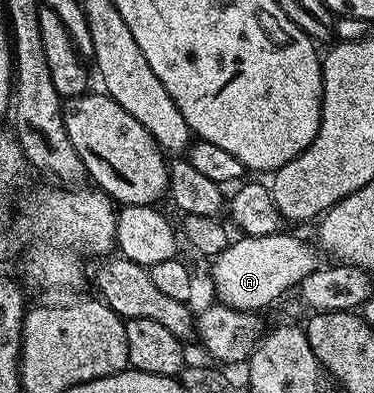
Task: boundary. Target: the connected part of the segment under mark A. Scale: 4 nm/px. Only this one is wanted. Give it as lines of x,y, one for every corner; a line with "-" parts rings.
280,232
269,236
236,237
220,254
215,255
211,266
211,282
220,303
234,310
263,312
286,290
294,291
309,276
309,272
319,269
321,254
314,245
295,234

